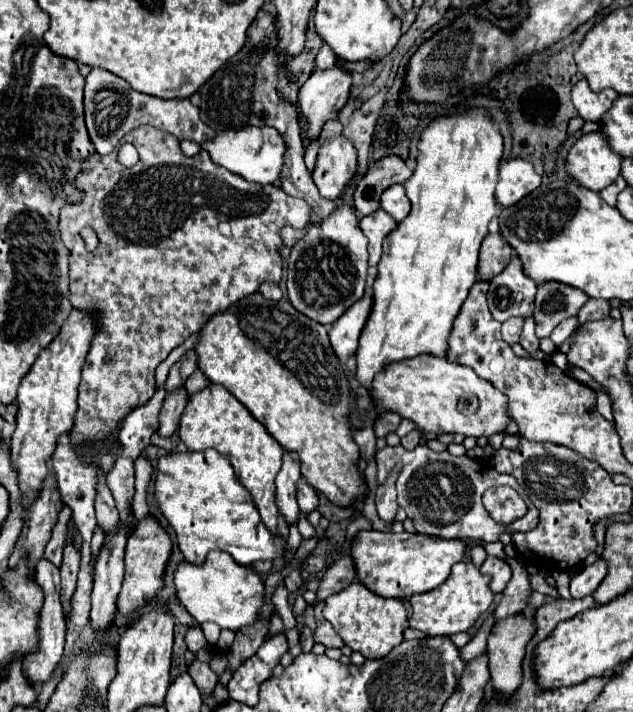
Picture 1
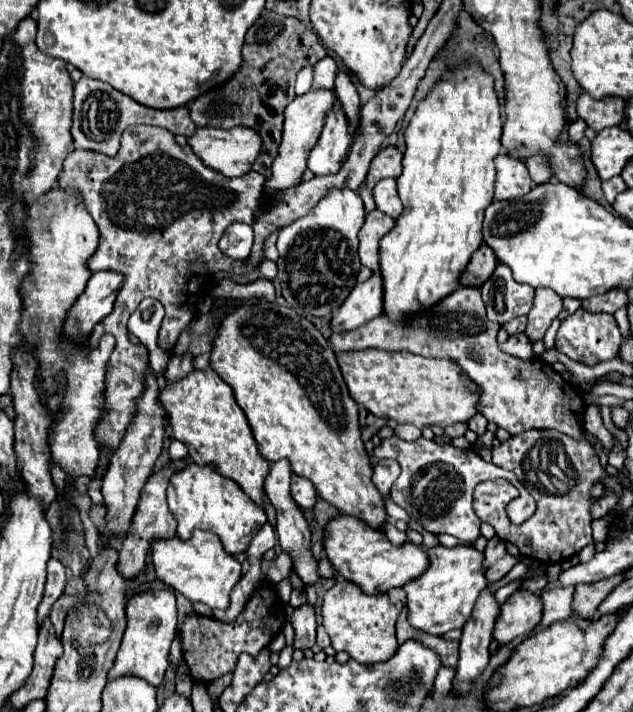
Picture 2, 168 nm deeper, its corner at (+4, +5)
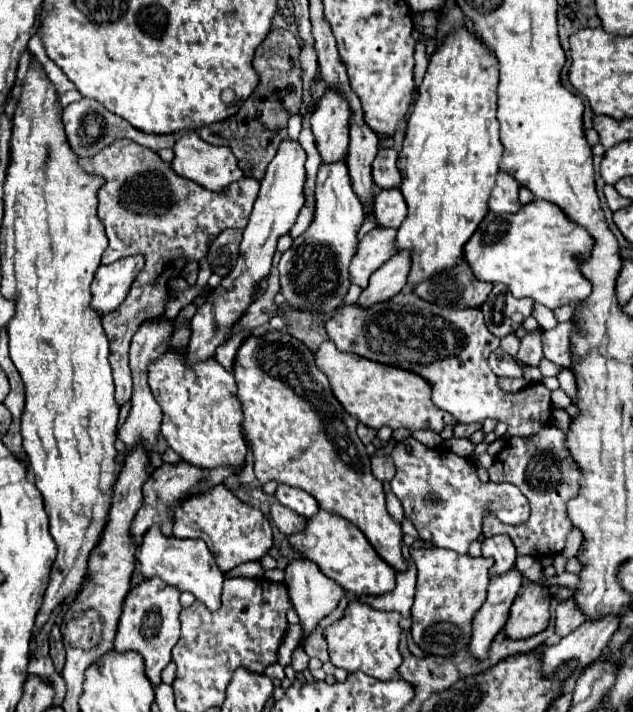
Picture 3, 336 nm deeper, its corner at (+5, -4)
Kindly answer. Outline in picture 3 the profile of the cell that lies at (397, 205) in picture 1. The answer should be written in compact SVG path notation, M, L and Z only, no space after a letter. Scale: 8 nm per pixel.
M398 188L380 190L374 198L374 216L384 228L398 228L406 218L406 202Z

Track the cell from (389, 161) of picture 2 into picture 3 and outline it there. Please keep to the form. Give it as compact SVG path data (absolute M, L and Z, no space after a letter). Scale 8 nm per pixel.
M380 148L372 162L372 176L378 188L398 188L402 182L402 174L396 168L398 152L394 148Z

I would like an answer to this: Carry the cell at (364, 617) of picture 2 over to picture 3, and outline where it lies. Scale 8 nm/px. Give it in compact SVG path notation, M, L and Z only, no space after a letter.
M350 600L344 618L326 628L326 642L330 652L330 662L336 668L344 668L348 674L362 670L378 680L390 680L396 676L398 666L402 664L402 656L398 652L400 642L400 614L376 610L358 600Z

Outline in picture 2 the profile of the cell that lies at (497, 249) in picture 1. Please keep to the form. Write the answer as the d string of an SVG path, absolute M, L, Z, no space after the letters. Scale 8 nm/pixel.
M483 243L473 253L473 257L471 257L465 273L461 275L461 285L479 287L481 283L485 283L493 275L493 269L497 267L497 263L499 261L497 261L497 257L493 257L493 249L489 249L489 245Z

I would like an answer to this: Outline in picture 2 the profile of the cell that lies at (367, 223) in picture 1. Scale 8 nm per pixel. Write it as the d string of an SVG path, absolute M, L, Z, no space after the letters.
M379 209L367 213L365 217L365 223L359 231L359 257L361 257L361 263L371 271L377 271L379 267L379 257L377 257L379 241L385 233L391 231L393 223L395 221L385 213L381 213Z

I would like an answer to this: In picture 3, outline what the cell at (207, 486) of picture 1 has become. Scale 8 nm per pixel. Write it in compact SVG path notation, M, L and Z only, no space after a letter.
M224 484L214 486L208 494L190 498L174 510L174 536L176 538L202 538L214 554L218 568L228 572L244 562L262 560L272 548L270 522L258 508L240 502Z

